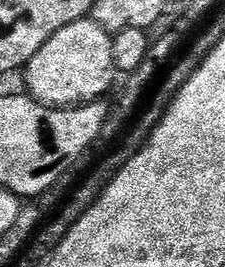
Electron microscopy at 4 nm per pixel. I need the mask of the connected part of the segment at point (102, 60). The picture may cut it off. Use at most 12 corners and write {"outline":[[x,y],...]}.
{"outline":[[60,28],[24,68],[45,106],[99,101],[116,79],[111,34]]}

